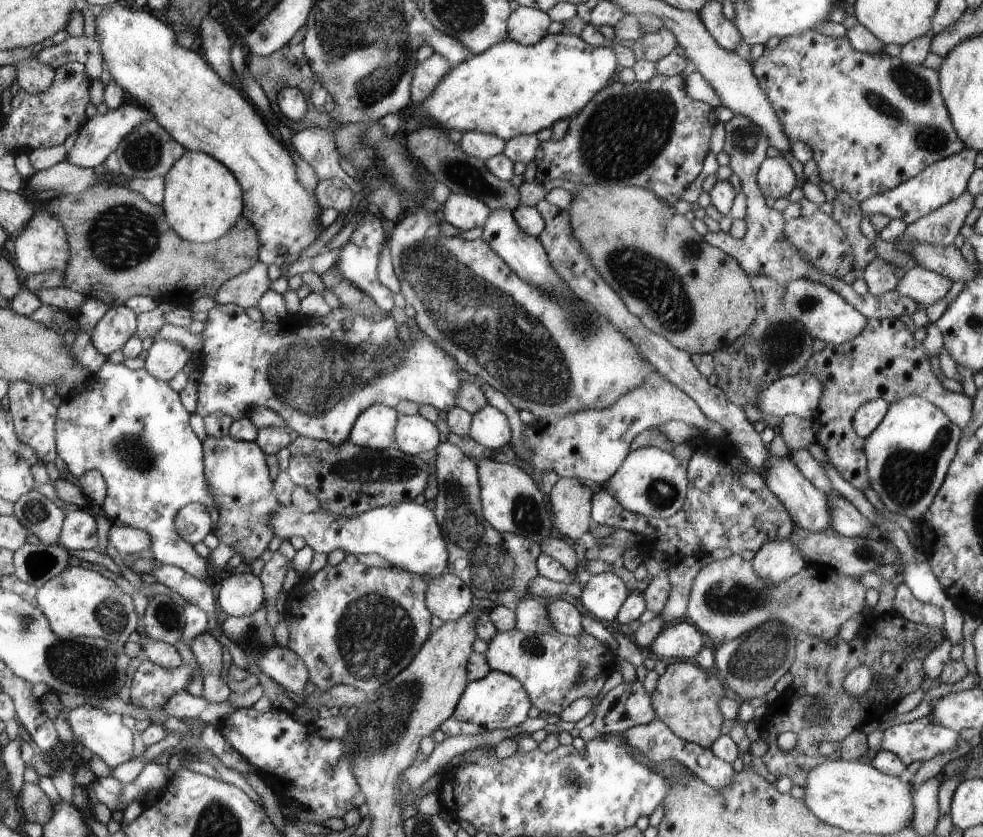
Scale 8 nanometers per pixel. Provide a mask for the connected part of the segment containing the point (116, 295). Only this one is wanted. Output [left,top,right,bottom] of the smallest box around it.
[48,179,259,308]

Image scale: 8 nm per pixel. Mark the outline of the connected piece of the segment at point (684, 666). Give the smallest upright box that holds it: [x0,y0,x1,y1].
[651,661,725,749]

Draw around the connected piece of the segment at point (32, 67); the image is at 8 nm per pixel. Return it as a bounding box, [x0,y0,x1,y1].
[19,56,55,93]

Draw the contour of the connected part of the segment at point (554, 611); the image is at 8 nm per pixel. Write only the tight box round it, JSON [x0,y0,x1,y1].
[547,597,583,635]

